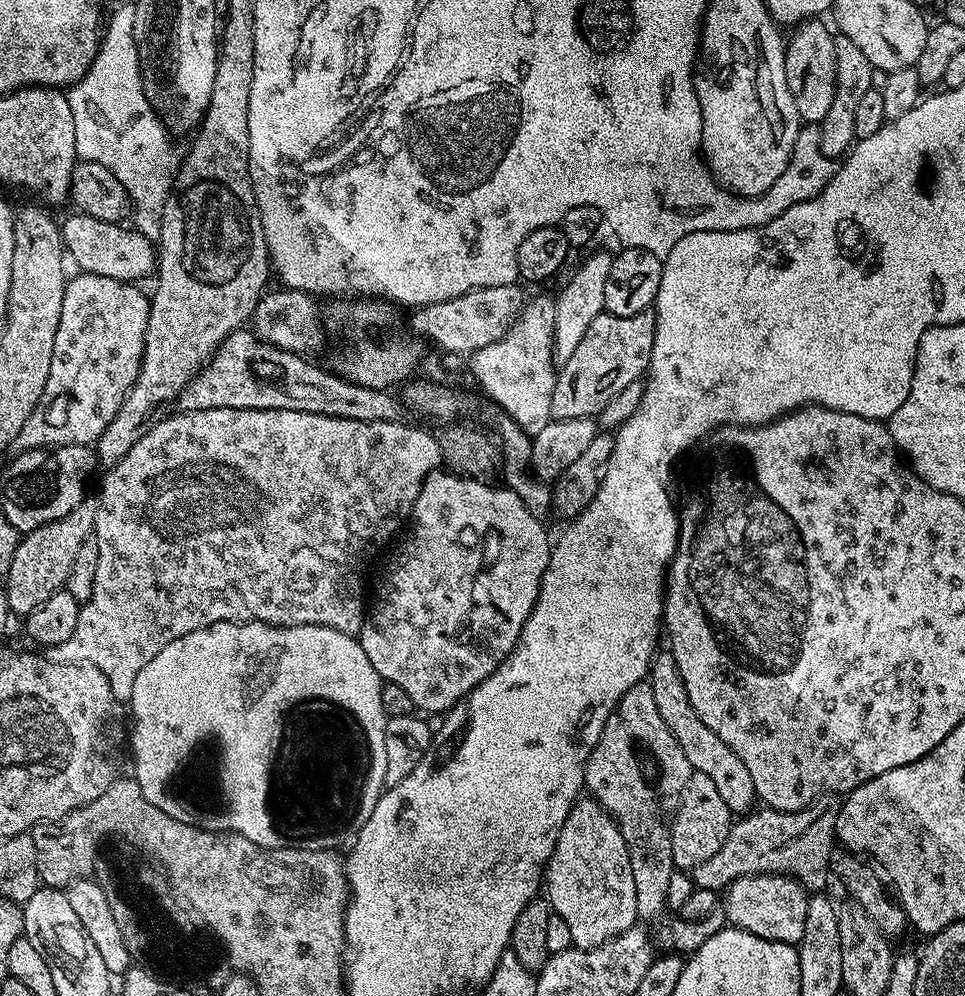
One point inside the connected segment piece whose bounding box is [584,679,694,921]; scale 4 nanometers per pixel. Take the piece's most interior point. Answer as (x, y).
(636, 770)

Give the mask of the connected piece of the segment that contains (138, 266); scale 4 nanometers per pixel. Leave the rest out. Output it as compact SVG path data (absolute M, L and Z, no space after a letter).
M77 211L60 224L60 239L64 251L77 264L80 272L98 274L115 280L140 282L143 276L157 271L158 252L153 241L131 227L124 228L123 223L100 221L84 212Z

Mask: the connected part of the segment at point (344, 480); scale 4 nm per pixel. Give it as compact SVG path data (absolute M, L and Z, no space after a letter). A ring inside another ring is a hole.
M233 408L194 410L193 412L177 411L175 415L168 416L165 420L157 419L152 427L142 434L142 438L138 438L138 442L134 442L130 446L128 453L112 469L103 473L105 475L104 485L101 486L100 492L98 491L98 514L96 515L96 530L94 533L98 542L98 571L94 573L92 593L88 600L81 603L78 626L74 626L74 634L70 638L66 638L66 642L55 645L50 652L51 659L63 664L89 664L98 670L102 670L102 674L106 674L106 678L110 682L110 690L114 690L114 694L122 702L131 701L134 682L138 678L142 666L146 666L146 662L150 662L150 658L154 658L154 654L158 654L158 650L166 650L166 646L170 646L170 642L174 642L174 638L182 638L194 630L202 630L206 626L217 624L218 622L261 620L264 624L278 624L281 628L317 624L318 626L330 626L334 630L345 632L347 636L356 636L360 631L360 627L364 625L366 615L364 575L368 572L368 563L383 550L384 543L396 531L399 533L405 527L406 521L411 517L414 502L422 490L422 482L432 472L437 471L442 464L439 439L435 435L432 437L430 433L423 432L420 428L410 428L406 422L364 422L354 418L342 418L337 421L334 416L310 414L309 412L299 412L298 410L234 410ZM338 424L340 428L345 428L352 437L340 436L336 440L336 427L338 427Z

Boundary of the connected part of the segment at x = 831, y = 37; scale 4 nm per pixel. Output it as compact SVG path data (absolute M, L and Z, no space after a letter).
M813 18L795 25L791 29L792 37L789 35L784 45L786 86L790 86L790 98L794 98L794 106L798 106L801 121L808 126L819 125L820 121L826 118L826 113L834 102L836 36L833 29L828 29L824 22L823 19Z

